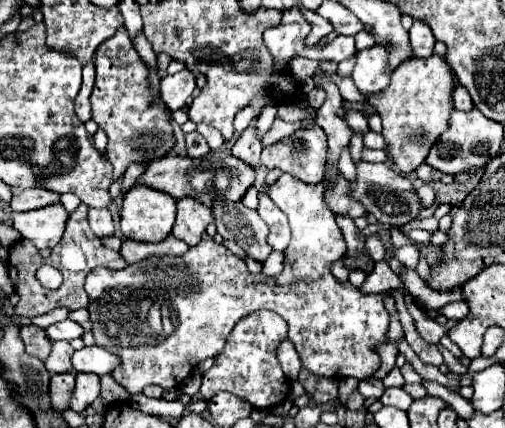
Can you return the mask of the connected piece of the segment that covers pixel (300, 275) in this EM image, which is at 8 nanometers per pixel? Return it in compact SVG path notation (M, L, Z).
M283 173L281 179L273 183L273 187L269 187L269 197L289 217L291 227L291 243L285 249L285 269L279 277L249 273L243 259L233 255L227 247L215 243L213 237L209 237L207 233L203 235L197 247L191 247L181 257L149 257L121 271L97 267L87 275L87 311L93 323L91 331L95 335L95 343L121 359L119 367L111 371L111 377L129 393L141 393L147 385L177 389L183 377L191 375L203 359L221 353L225 339L229 337L239 319L259 309L279 313L287 321L287 339L291 339L301 357L301 363L309 371L335 379L355 377L359 381L375 375L375 371L379 369L379 355L375 353L375 347L387 341L385 333L389 327L389 313L383 307L381 293L363 295L351 283L341 285L331 275L333 261L343 257L347 247L333 213L323 203L323 187L307 185L297 177Z

